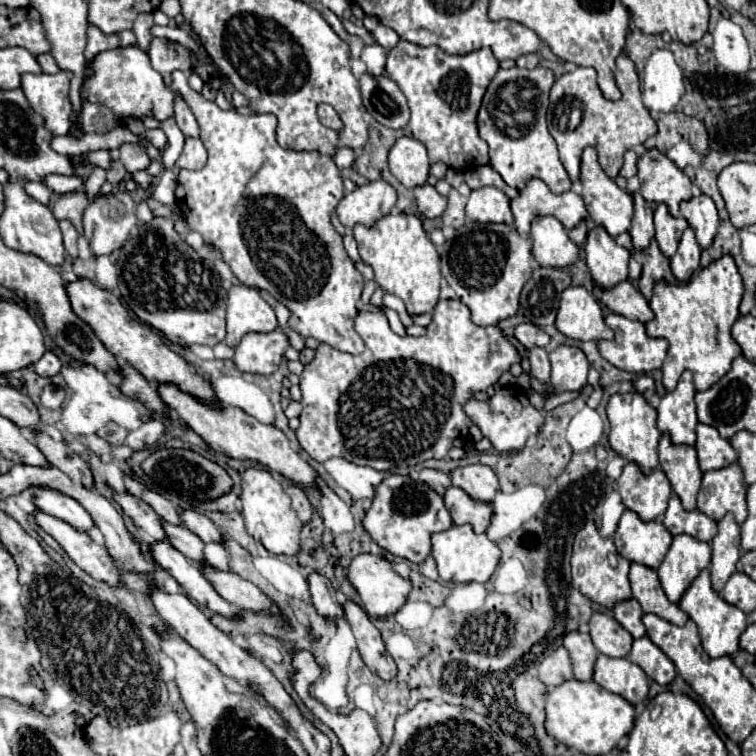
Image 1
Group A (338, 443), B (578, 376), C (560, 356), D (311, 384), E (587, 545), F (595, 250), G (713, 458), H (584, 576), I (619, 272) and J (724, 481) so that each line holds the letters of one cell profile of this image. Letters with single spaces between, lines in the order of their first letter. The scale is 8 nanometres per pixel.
A D
B C
E H
F I
G
J

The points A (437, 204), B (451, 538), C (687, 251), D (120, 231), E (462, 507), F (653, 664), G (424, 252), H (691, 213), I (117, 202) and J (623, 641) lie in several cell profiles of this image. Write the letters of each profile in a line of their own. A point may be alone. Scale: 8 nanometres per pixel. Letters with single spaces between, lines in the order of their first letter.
A
B
C
D I
E
F
G
H
J

